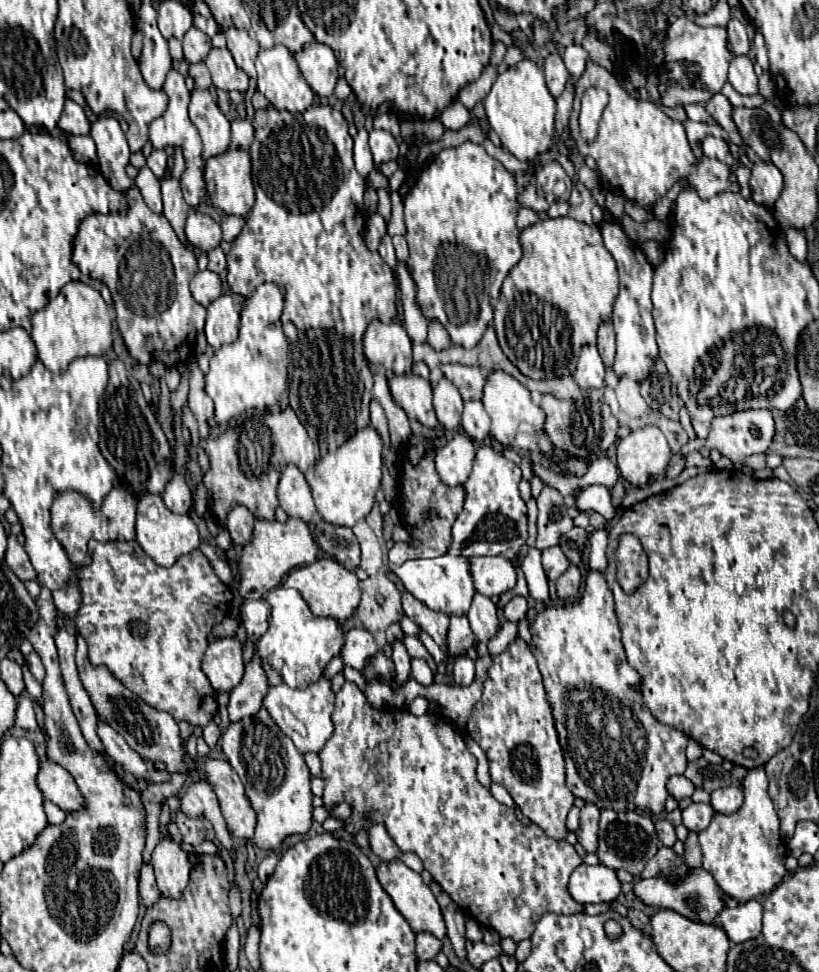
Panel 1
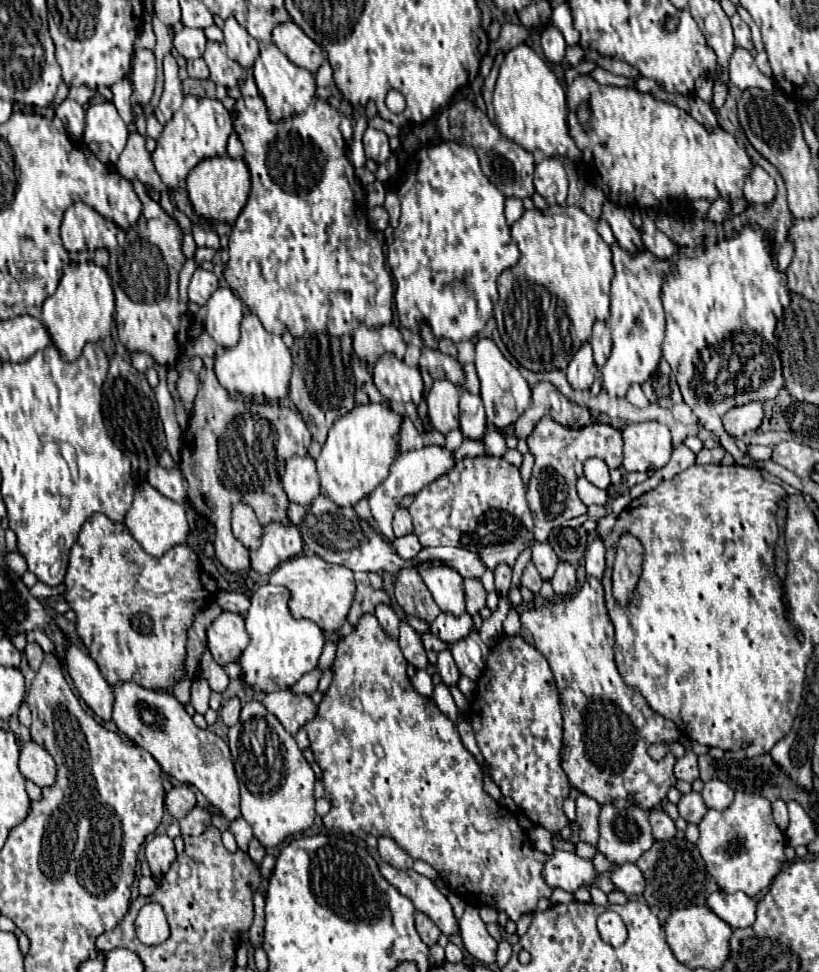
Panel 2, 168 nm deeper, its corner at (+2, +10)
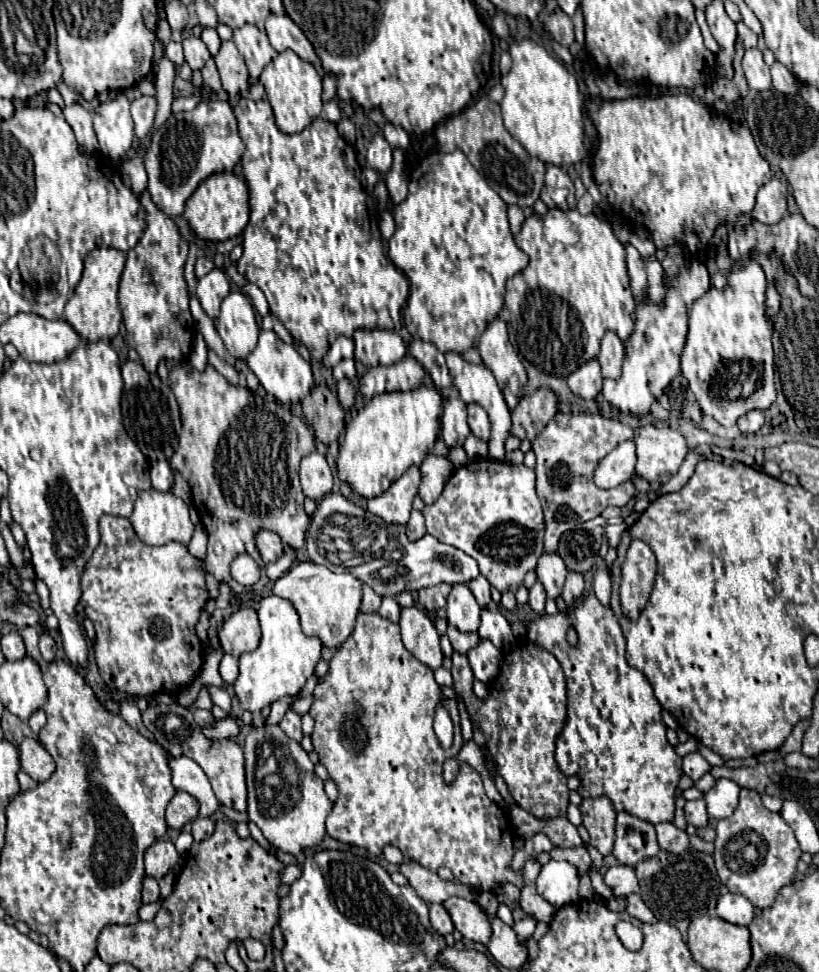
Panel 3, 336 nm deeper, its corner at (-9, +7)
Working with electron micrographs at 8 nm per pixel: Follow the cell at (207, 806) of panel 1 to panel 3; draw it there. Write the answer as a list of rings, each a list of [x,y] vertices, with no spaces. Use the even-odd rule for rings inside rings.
[[[177,792],[171,798],[171,802],[167,806],[167,812],[165,812],[167,826],[173,828],[173,830],[181,830],[187,822],[197,818],[197,812],[199,812],[197,800],[187,792]]]

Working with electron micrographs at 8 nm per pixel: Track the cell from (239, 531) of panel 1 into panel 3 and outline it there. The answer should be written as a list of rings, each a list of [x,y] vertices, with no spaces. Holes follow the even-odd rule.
[[[263,530],[263,532],[259,532],[259,536],[257,536],[257,548],[259,548],[259,552],[261,552],[261,558],[263,558],[263,562],[267,564],[267,562],[275,562],[281,554],[283,554],[283,542],[279,540],[279,536],[275,536],[275,532],[267,532],[267,530]]]

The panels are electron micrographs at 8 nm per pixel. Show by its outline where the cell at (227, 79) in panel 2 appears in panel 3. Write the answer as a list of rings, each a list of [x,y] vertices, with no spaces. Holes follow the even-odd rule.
[[[231,40],[223,42],[219,54],[213,58],[215,58],[215,64],[221,74],[223,90],[229,94],[231,102],[237,102],[239,98],[247,96],[249,74],[247,74],[247,66],[245,66],[241,54],[237,52],[237,46]]]

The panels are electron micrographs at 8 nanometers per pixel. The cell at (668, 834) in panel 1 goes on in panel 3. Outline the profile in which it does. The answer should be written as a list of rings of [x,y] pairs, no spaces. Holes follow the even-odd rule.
[[[671,822],[655,824],[655,830],[657,830],[657,842],[661,850],[673,854],[683,854],[689,850],[689,836],[683,830],[679,830],[675,824]]]

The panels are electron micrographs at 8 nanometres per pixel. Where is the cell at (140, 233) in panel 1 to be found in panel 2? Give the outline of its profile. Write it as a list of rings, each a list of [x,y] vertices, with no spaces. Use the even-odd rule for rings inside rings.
[[[132,181],[132,187],[136,195],[142,201],[142,215],[136,225],[122,229],[116,223],[108,221],[102,217],[96,209],[90,205],[78,201],[74,203],[66,213],[62,221],[62,243],[64,249],[70,253],[78,251],[96,251],[96,249],[106,249],[110,255],[110,279],[112,279],[112,289],[116,297],[116,327],[118,327],[118,337],[120,343],[128,351],[144,351],[154,357],[156,363],[162,365],[174,365],[180,355],[180,347],[176,341],[178,329],[180,329],[180,317],[182,317],[182,301],[178,295],[178,273],[186,263],[186,257],[182,253],[182,229],[174,217],[170,217],[158,201],[154,201],[148,193],[144,183]]]

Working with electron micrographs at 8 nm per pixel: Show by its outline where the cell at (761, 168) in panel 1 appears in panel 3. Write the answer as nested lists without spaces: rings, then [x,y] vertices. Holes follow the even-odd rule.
[[[779,178],[763,184],[751,216],[763,224],[777,224],[787,214],[787,184]]]

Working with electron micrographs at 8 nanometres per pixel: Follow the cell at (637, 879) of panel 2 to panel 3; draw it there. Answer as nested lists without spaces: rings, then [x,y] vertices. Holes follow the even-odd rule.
[[[611,866],[605,874],[603,874],[603,882],[617,894],[617,896],[627,896],[633,894],[635,888],[639,888],[637,880],[635,880],[635,872],[631,866]]]

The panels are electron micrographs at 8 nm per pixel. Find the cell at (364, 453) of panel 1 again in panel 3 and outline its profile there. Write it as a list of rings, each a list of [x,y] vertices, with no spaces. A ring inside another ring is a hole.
[[[421,384],[409,392],[385,392],[373,396],[347,424],[337,458],[341,480],[363,498],[383,494],[393,480],[407,472],[407,468],[423,464],[441,432],[441,414],[443,396],[435,386]]]

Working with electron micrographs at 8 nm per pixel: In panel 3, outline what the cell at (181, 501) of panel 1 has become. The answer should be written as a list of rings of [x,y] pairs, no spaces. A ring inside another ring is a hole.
[[[159,460],[151,466],[151,484],[159,492],[169,492],[173,486],[173,472],[167,460]]]

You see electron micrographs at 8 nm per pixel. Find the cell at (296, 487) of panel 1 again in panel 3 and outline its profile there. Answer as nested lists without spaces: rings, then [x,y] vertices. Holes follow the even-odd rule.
[[[311,452],[301,460],[301,486],[303,494],[321,500],[333,488],[333,474],[323,454]]]

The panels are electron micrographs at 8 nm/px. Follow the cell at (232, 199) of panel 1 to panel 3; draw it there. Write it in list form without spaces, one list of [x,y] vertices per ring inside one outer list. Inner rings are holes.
[[[221,172],[221,174],[209,176],[207,180],[203,180],[199,184],[199,188],[187,200],[183,216],[189,222],[191,230],[197,234],[197,238],[201,238],[201,240],[225,242],[225,240],[241,234],[249,220],[245,180],[237,178],[233,172]]]

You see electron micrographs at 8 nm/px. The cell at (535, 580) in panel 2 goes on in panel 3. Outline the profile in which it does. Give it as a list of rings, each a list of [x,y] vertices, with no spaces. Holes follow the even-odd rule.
[[[535,584],[531,590],[529,590],[529,606],[535,614],[543,614],[545,610],[545,592],[543,592],[543,584]]]

